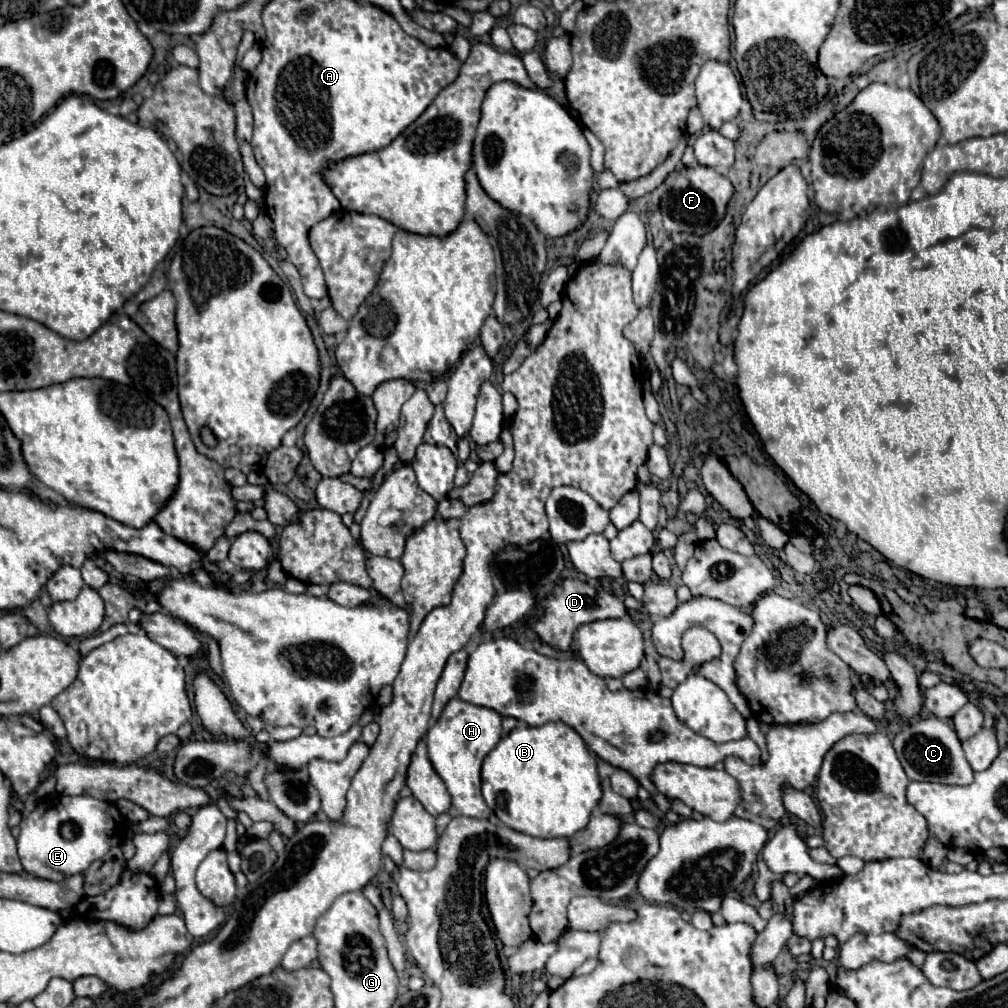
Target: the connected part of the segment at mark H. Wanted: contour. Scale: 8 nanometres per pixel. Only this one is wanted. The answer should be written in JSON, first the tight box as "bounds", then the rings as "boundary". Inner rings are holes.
{"bounds":[426,698,502,818],"boundary":[[[452,698],[442,716],[434,722],[434,726],[426,734],[428,756],[444,780],[450,796],[452,806],[448,810],[450,816],[472,816],[472,818],[490,818],[492,810],[486,806],[480,794],[480,766],[486,754],[498,744],[502,736],[502,716],[484,706],[476,706],[470,702],[462,702],[460,698]]]}

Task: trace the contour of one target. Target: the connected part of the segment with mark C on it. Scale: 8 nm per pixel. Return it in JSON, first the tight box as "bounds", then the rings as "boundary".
{"bounds":[892,718,972,784],"boundary":[[[938,718],[918,720],[906,726],[906,730],[898,732],[892,740],[896,756],[908,774],[910,780],[916,782],[940,782],[940,784],[970,784],[972,782],[972,768],[962,752],[960,740],[952,726]]]}

